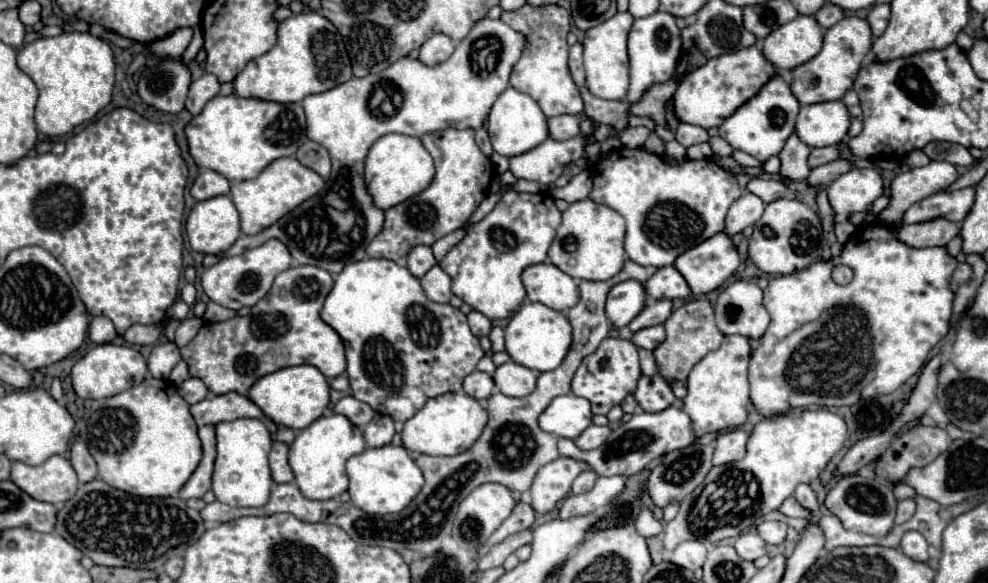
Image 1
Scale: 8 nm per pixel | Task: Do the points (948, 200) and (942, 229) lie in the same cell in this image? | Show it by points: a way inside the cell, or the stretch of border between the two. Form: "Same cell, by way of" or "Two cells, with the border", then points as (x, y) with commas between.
Two cells, with the border (903, 223), (909, 225), (921, 224), (931, 222), (936, 220), (936, 218), (945, 218), (953, 223), (961, 223)

